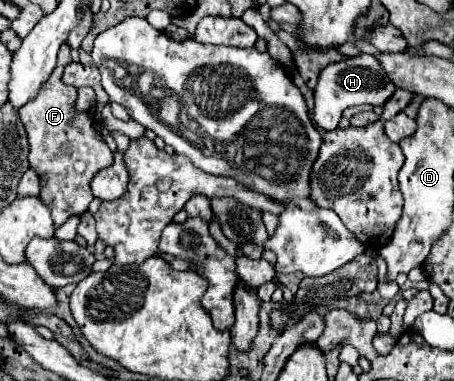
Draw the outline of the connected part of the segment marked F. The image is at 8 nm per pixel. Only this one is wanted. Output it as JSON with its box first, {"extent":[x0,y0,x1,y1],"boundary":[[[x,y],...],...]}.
{"extent":[19,42,113,228],"boundary":[[[65,42],[59,52],[59,62],[41,88],[39,96],[19,110],[19,120],[25,126],[29,140],[29,166],[37,172],[41,190],[39,198],[49,206],[55,228],[65,224],[71,216],[79,216],[87,210],[93,200],[89,182],[97,170],[103,170],[113,164],[113,154],[105,140],[97,138],[95,120],[91,112],[77,112],[77,88],[65,86],[61,82],[65,66],[71,64],[71,46]]]}

